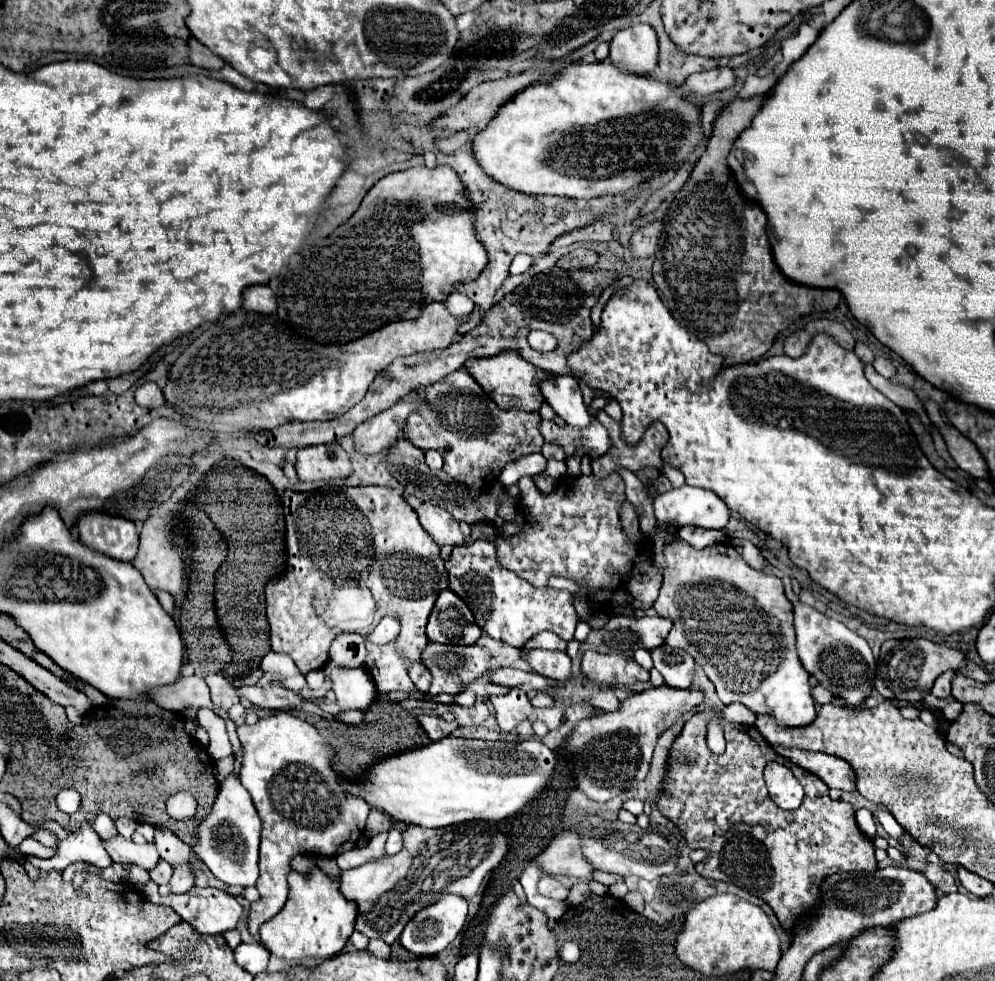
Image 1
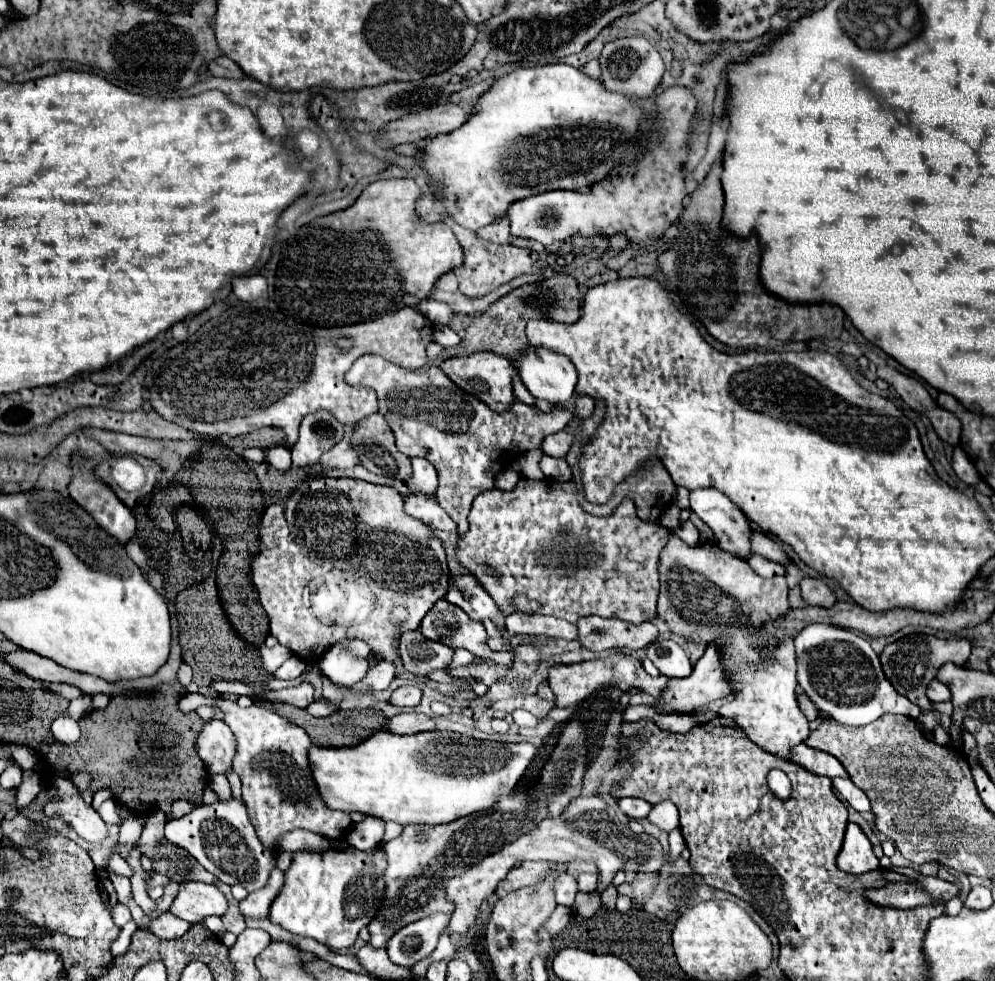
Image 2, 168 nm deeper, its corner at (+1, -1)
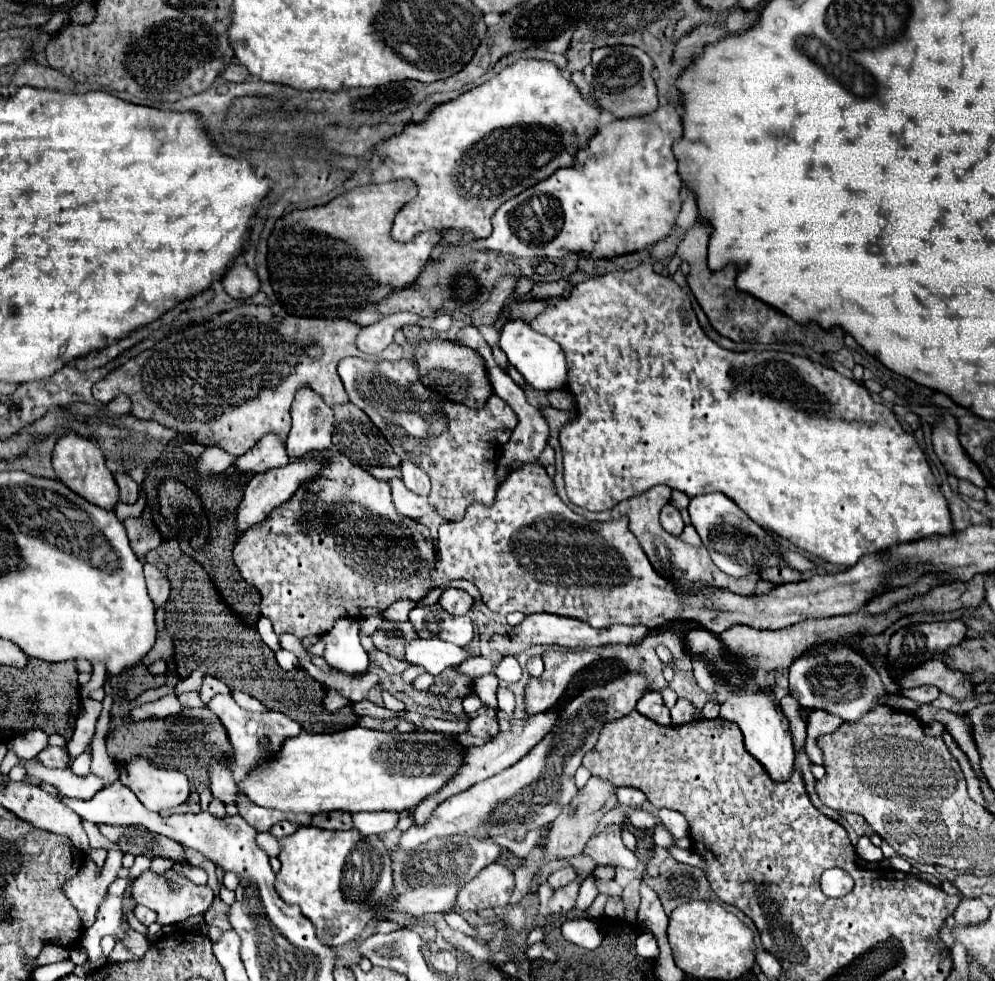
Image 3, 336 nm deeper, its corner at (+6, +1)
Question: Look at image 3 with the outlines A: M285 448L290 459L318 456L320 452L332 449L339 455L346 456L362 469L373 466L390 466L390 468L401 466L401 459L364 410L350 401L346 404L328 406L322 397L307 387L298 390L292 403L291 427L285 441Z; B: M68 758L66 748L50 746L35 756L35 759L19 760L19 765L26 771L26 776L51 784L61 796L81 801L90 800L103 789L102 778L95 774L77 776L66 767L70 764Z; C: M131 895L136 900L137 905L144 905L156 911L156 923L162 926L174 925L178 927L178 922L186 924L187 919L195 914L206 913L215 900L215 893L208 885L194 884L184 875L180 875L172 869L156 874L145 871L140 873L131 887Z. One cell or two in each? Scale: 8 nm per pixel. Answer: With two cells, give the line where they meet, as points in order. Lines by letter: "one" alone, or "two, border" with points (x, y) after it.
A: two, border (331, 407), (334, 414), (331, 439), (332, 448)
B: two, border (35, 759), (49, 767), (66, 768)
C: one

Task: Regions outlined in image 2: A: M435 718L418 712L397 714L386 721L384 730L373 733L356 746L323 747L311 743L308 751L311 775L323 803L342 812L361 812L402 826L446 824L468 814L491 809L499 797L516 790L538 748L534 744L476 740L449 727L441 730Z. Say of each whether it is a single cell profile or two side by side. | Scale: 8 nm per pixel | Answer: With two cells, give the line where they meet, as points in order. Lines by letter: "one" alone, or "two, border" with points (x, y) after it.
A: two, border (438, 727), (410, 734), (395, 733), (384, 728)

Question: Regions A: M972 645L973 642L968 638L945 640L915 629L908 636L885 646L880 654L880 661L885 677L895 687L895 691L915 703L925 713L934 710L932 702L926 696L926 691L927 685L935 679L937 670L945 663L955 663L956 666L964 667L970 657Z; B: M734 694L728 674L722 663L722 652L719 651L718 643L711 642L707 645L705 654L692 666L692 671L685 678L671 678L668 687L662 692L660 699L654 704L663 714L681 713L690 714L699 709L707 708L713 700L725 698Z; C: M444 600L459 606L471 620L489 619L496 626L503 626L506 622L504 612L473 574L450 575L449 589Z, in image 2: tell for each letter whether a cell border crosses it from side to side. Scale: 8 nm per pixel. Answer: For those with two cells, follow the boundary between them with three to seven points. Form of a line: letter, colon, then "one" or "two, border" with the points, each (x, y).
A: one
B: one
C: one

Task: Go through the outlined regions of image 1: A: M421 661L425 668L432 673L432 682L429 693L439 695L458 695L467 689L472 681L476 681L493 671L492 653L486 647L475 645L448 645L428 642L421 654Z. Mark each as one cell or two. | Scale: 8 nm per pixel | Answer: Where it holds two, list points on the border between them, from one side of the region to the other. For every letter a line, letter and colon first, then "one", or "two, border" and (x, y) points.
A: one

